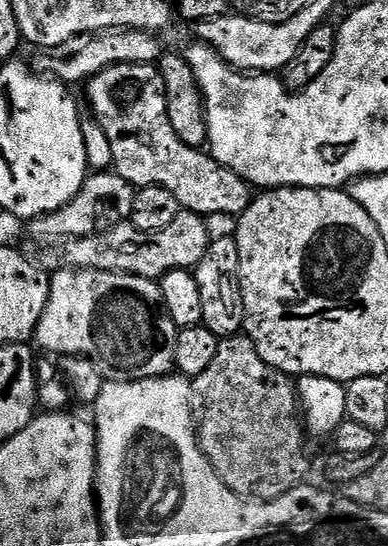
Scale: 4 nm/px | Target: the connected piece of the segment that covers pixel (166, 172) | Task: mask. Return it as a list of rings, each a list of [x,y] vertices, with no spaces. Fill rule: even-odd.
[[[120,63],[114,67],[103,69],[92,79],[88,80],[89,87],[89,107],[92,118],[99,121],[99,125],[103,125],[103,133],[107,133],[107,141],[111,141],[111,157],[113,158],[112,170],[125,178],[125,180],[133,184],[134,188],[139,187],[162,187],[171,193],[175,193],[175,197],[179,201],[179,205],[187,211],[194,211],[202,217],[210,217],[209,215],[233,215],[232,217],[240,217],[250,203],[253,202],[255,195],[251,190],[250,184],[246,183],[243,177],[239,177],[231,169],[227,169],[223,164],[215,162],[204,150],[196,147],[188,147],[183,145],[183,141],[179,141],[175,129],[171,129],[171,117],[167,115],[167,97],[165,96],[165,85],[160,70],[156,66],[147,63]]]

